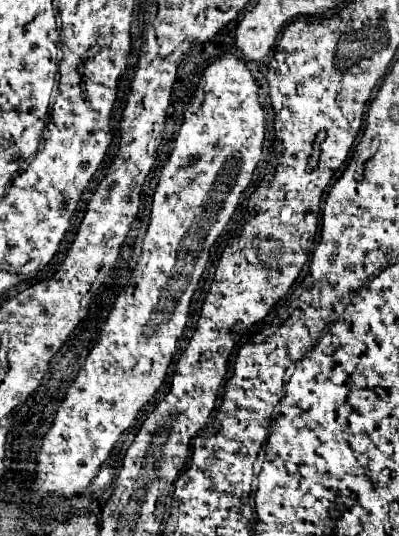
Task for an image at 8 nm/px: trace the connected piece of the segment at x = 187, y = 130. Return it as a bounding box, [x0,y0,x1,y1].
[32,54,265,502]

